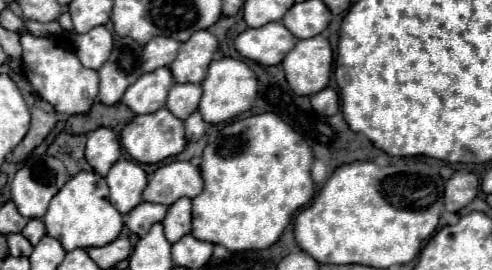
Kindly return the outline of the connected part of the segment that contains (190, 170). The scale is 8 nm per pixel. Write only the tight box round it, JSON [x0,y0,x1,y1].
[144,161,203,205]

